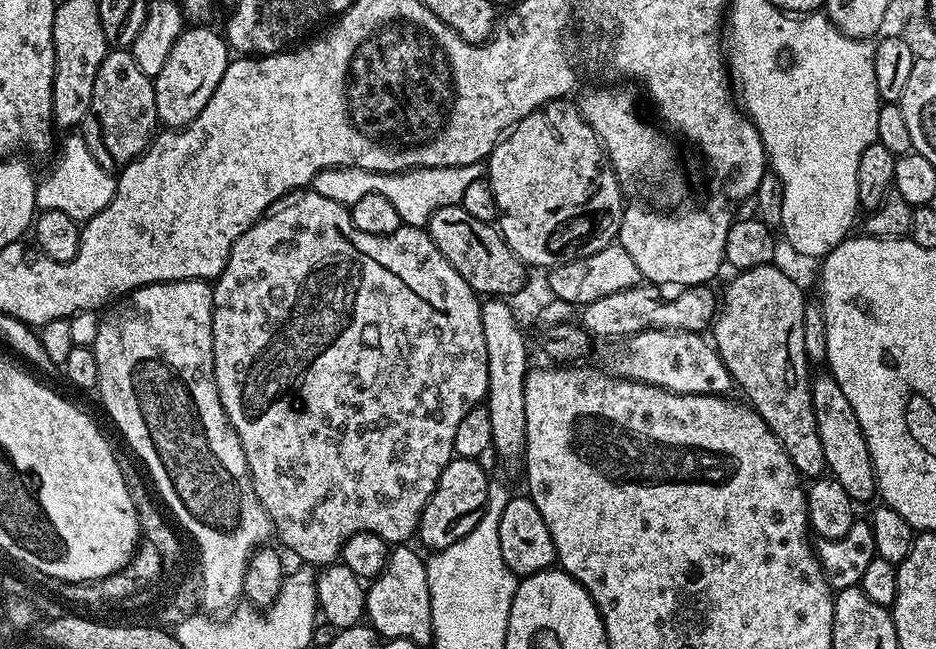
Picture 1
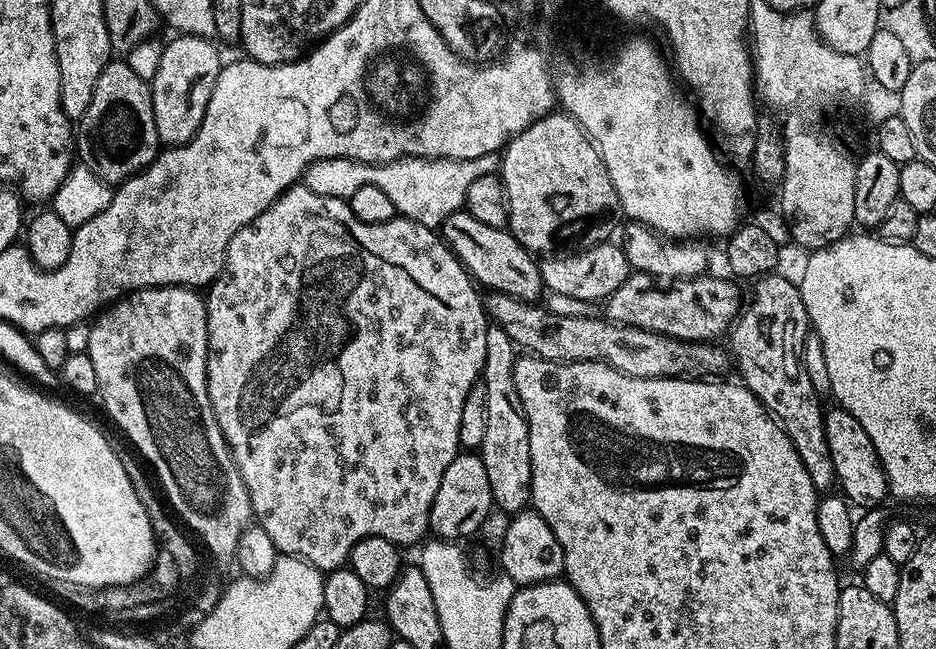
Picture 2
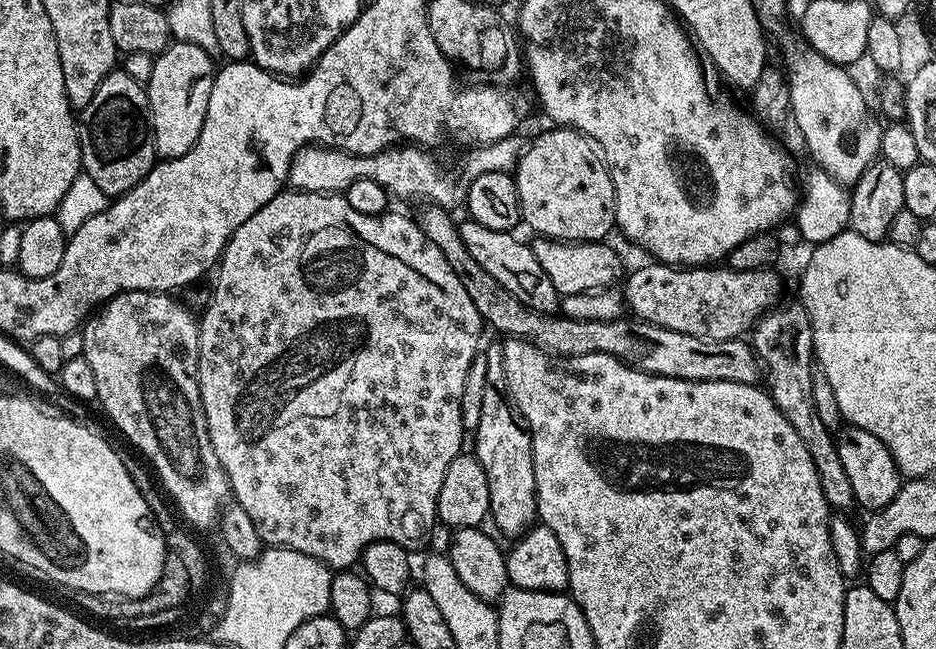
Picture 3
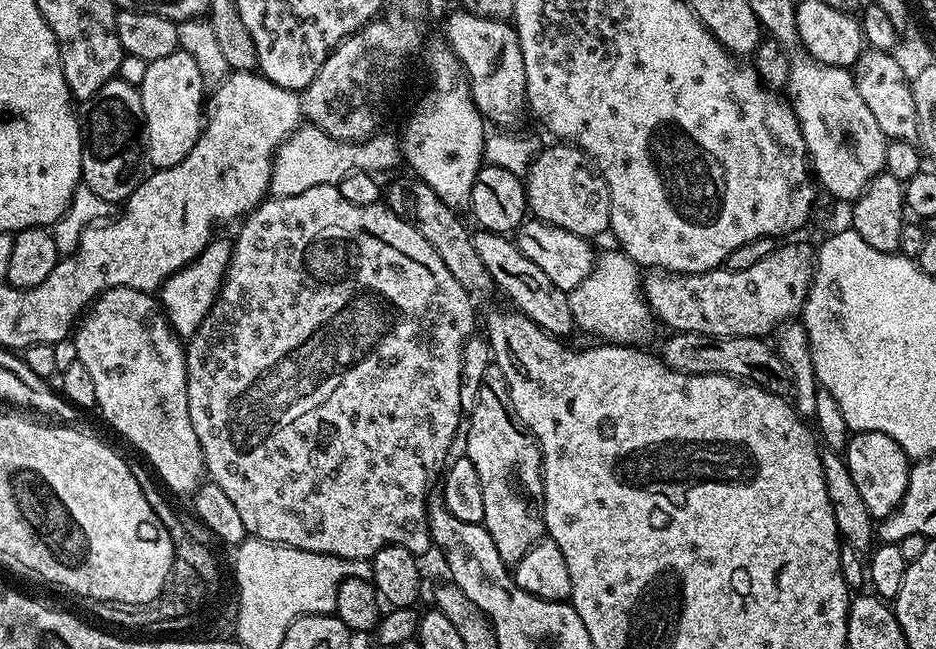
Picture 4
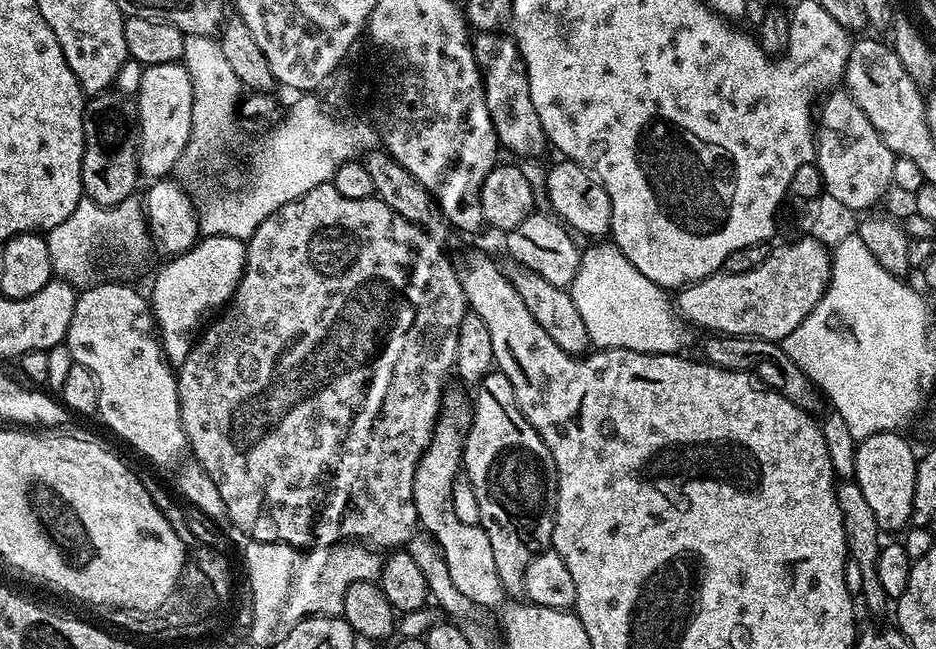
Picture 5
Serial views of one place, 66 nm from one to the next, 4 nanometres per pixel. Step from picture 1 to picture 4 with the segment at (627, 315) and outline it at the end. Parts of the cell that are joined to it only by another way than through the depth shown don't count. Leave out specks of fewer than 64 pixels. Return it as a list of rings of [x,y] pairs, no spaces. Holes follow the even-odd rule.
[[[781,243],[762,262],[749,266],[746,270],[730,270],[726,266],[711,268],[708,272],[684,275],[682,272],[662,272],[652,270],[643,277],[642,291],[648,301],[653,317],[660,320],[673,333],[693,332],[707,336],[759,336],[767,337],[775,333],[781,324],[791,321],[792,316],[801,311],[808,298],[808,288],[812,284],[814,252],[804,244]]]

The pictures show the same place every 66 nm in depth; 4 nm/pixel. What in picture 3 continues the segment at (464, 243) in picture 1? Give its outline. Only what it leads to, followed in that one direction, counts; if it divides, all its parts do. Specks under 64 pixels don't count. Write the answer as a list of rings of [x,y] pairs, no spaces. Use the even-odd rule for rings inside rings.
[[[471,218],[460,224],[460,233],[462,242],[466,242],[466,250],[470,250],[474,257],[474,262],[478,262],[478,266],[482,266],[482,270],[486,270],[486,274],[494,277],[500,285],[506,286],[506,290],[510,290],[510,294],[514,294],[518,302],[545,314],[555,313],[561,307],[560,292],[554,290],[554,282],[550,282],[546,270],[542,270],[538,258],[534,258],[531,243],[523,244],[512,232],[486,230],[486,226],[475,224]]]

